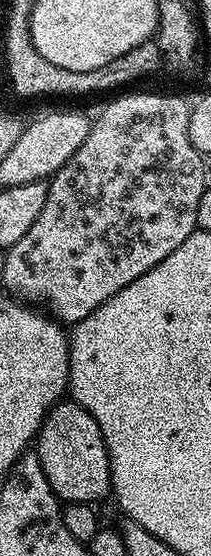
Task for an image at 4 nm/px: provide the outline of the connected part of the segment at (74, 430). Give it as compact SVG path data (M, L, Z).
M60 401L44 419L34 454L40 459L42 469L65 504L95 504L104 494L109 494L112 485L112 465L108 459L108 447L104 443L98 421L85 407L75 401Z

